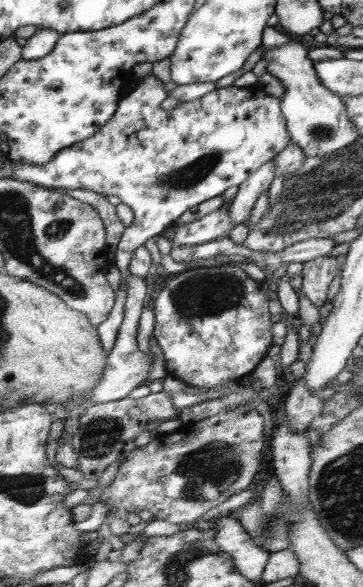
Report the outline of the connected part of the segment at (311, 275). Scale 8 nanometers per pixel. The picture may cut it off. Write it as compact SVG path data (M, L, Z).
M328 256L312 259L302 263L302 288L304 295L314 304L324 310L329 303L328 288L332 279L342 270L342 261Z

